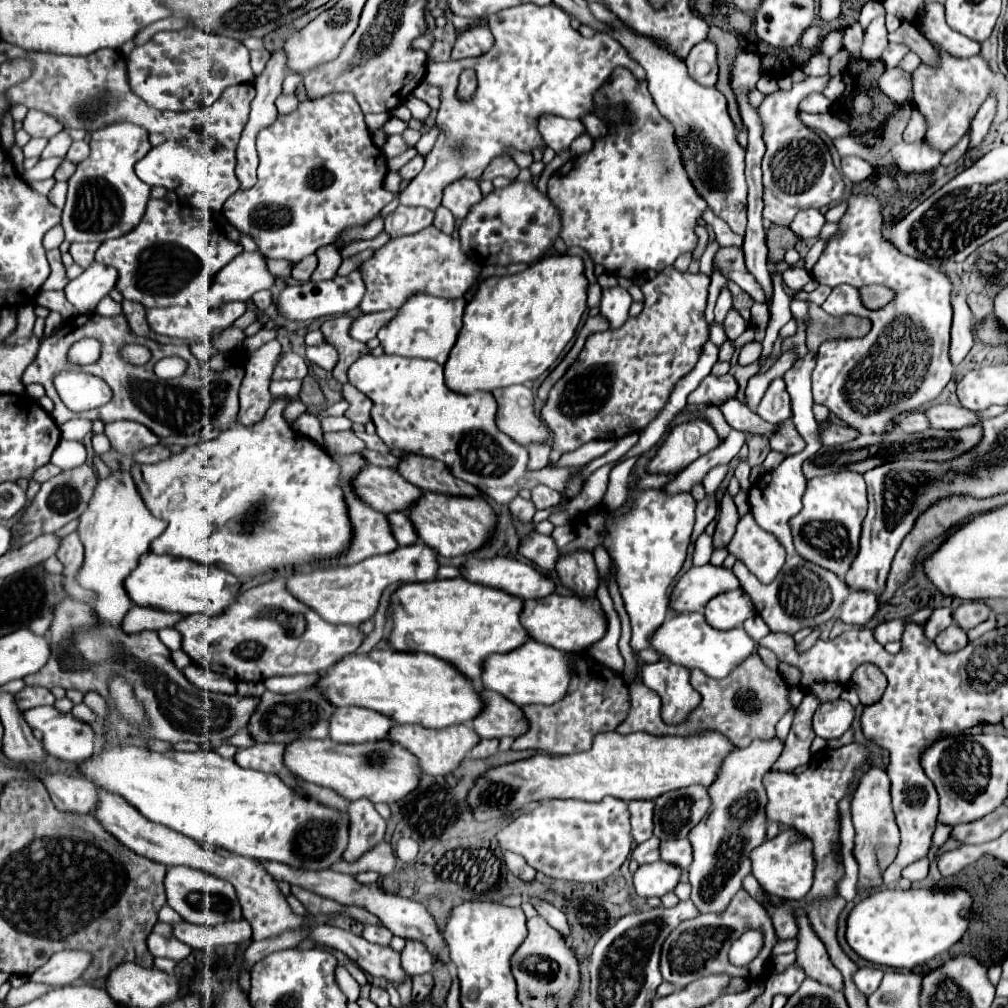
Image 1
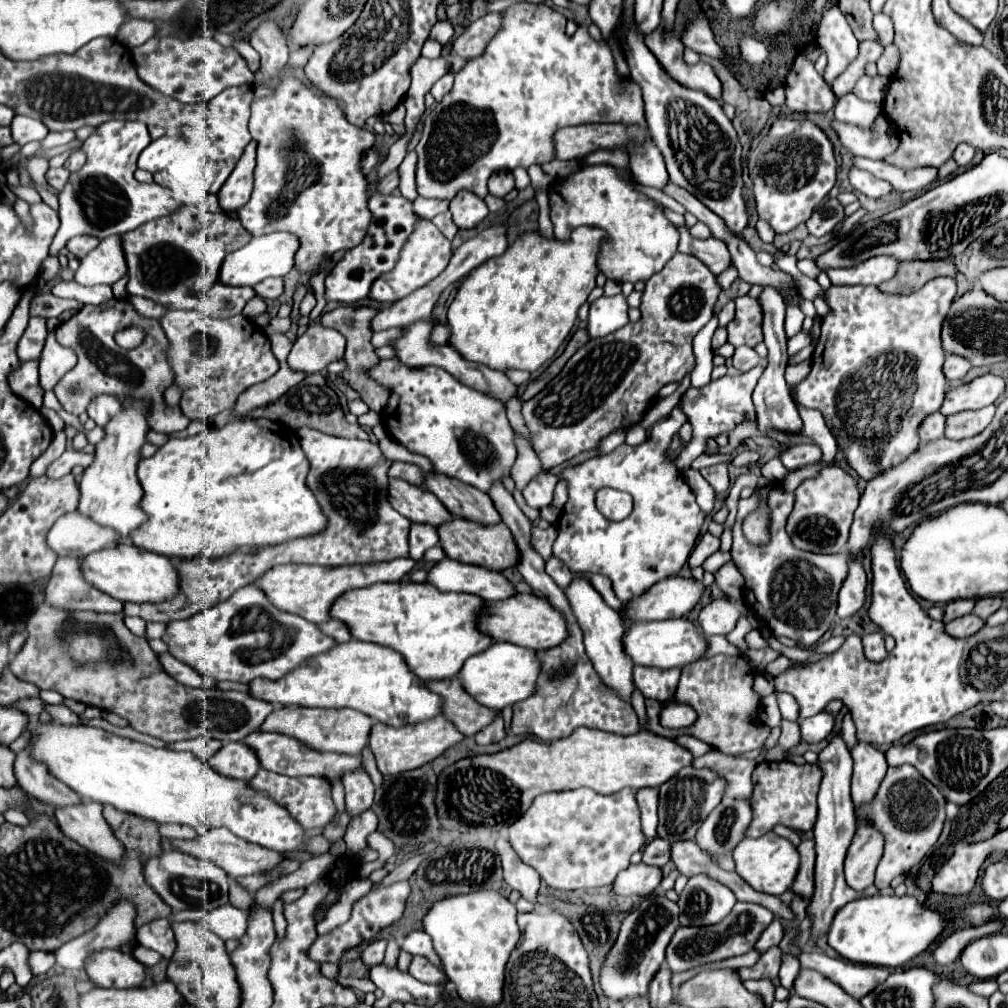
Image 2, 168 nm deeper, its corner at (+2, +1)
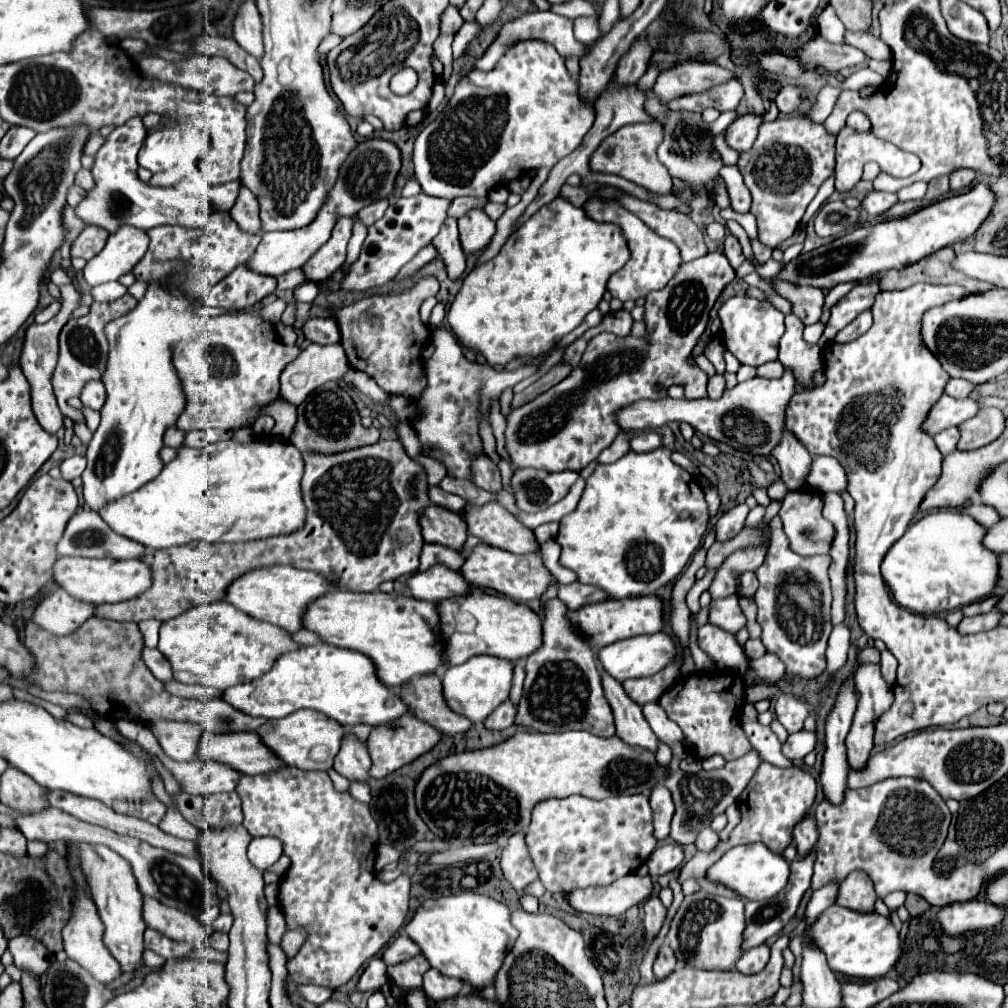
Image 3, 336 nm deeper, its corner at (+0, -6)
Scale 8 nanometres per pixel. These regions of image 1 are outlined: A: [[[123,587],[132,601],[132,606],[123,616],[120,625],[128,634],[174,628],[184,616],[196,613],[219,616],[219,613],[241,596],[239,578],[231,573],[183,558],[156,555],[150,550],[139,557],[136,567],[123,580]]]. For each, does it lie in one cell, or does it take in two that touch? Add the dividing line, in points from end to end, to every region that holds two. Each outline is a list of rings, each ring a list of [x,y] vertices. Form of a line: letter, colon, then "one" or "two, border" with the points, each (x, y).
A: two, border (132, 604), (158, 608), (163, 611), (179, 612), (183, 616)

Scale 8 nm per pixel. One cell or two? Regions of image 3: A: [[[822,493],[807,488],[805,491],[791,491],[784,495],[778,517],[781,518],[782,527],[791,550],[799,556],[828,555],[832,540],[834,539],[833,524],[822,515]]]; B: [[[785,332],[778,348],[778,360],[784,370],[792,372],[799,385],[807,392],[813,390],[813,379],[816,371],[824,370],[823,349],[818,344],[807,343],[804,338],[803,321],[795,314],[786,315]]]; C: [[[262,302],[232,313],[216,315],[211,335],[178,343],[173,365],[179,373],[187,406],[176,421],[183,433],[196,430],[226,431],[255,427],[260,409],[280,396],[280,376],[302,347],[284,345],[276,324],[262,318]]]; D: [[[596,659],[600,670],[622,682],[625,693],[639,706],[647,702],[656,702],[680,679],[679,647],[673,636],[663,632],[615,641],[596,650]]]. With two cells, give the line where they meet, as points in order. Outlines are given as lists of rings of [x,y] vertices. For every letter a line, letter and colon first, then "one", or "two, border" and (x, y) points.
A: one
B: one
C: one
D: two, border (678, 661), (669, 662), (654, 674), (626, 678), (622, 682)

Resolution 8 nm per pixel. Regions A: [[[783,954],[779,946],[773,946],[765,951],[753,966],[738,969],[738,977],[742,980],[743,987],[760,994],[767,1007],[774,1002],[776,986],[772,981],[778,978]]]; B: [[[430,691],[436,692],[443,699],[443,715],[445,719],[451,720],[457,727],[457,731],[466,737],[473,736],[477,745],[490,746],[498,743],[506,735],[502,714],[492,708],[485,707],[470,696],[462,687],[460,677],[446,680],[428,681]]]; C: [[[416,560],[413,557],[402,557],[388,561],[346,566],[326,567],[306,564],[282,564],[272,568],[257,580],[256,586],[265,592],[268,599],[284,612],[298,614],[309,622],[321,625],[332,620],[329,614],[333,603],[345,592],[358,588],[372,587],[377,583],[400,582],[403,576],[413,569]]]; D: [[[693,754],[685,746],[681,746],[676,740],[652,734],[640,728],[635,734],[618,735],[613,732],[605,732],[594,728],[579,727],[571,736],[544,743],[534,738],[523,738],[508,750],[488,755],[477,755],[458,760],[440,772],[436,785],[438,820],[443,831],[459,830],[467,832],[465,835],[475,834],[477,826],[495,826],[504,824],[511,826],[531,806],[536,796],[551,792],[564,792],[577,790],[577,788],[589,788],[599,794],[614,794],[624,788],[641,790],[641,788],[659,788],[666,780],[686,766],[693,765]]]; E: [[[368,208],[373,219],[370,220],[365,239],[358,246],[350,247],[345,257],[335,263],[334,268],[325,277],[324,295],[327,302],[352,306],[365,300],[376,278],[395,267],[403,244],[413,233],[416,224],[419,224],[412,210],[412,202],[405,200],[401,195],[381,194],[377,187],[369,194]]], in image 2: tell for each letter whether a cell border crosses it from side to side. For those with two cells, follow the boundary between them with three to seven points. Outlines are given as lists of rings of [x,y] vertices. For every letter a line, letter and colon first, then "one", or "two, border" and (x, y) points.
A: two, border (742, 981), (759, 978), (768, 978), (771, 981)
B: two, border (499, 712), (493, 718), (493, 721), (483, 727), (474, 737)
C: one
D: one
E: one

